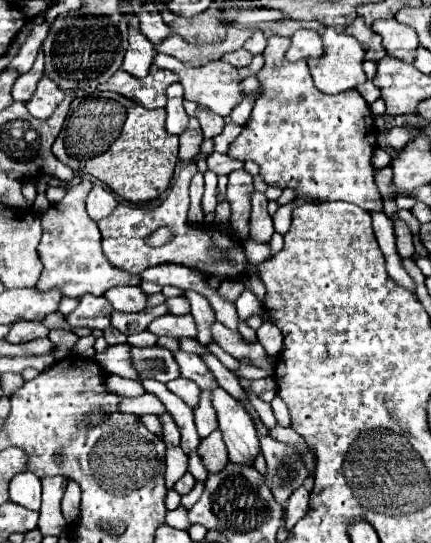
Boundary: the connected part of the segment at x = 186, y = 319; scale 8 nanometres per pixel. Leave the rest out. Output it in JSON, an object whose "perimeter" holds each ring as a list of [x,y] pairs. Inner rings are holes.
{"perimeter":[[[173,314],[159,316],[147,326],[147,330],[153,332],[155,336],[173,336],[173,338],[181,338],[181,336],[195,338],[197,336],[195,320],[191,314],[187,314],[187,316],[173,316]]]}

